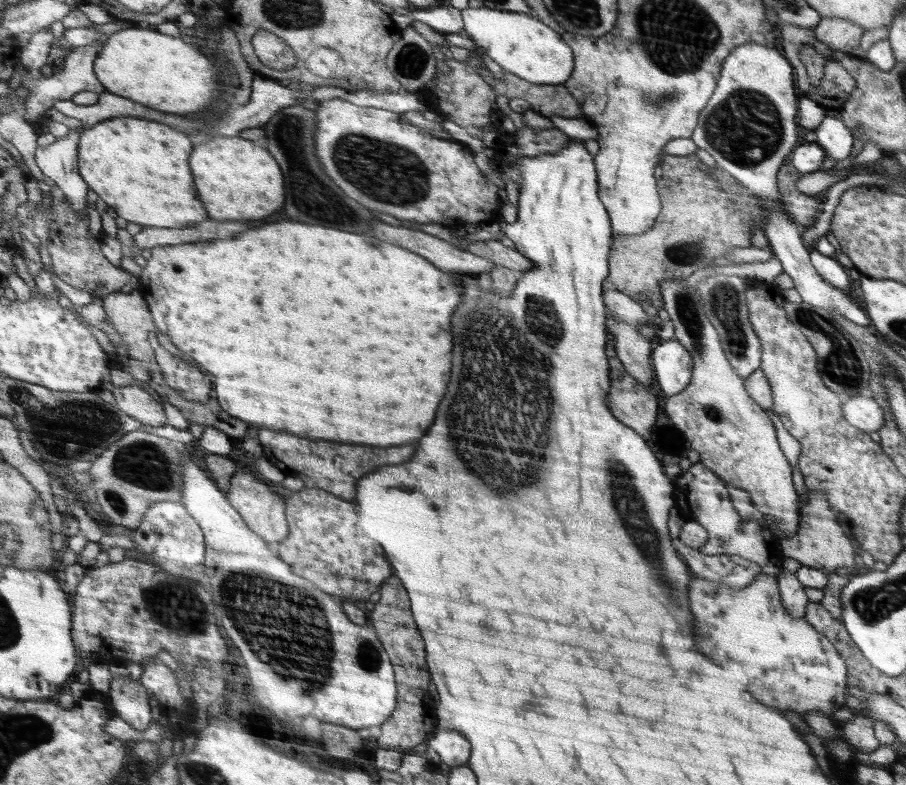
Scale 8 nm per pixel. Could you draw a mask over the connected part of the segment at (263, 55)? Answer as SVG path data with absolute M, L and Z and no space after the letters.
M258 31L251 40L255 53L264 65L288 71L295 67L297 56L291 46L272 32Z

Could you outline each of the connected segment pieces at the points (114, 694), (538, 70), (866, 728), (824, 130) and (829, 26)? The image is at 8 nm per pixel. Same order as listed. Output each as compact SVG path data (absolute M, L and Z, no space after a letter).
M116 678L110 692L112 704L117 714L138 730L148 730L152 726L151 692L141 680Z
M470 8L461 10L463 30L477 46L476 52L487 54L503 69L531 81L532 84L558 85L571 78L575 56L560 32L544 24L533 14L502 12L499 9Z
M856 713L856 717L852 721L839 725L839 730L842 737L858 751L871 753L880 746L873 729L875 722L870 716Z
M824 117L815 132L816 143L824 149L827 157L844 160L849 156L853 146L853 134L844 126L841 117Z
M821 17L815 26L815 37L818 42L826 44L830 49L837 48L846 54L851 54L858 48L860 38L866 28L851 20L836 17Z

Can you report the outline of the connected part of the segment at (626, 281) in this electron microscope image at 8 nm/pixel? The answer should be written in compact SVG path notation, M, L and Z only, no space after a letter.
M696 153L686 156L664 155L660 161L662 177L659 181L659 196L662 210L654 226L642 234L616 234L611 246L610 274L607 285L633 298L649 319L657 320L658 310L664 308L662 284L664 280L684 280L696 270L712 266L716 258L722 257L731 248L746 248L752 245L751 228L763 228L765 208L759 198L742 183L728 185L713 174L714 168L706 166Z

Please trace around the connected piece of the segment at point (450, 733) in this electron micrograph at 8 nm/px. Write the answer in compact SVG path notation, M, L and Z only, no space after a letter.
M435 730L427 740L427 745L436 750L441 762L448 766L464 766L470 756L470 742L462 738L456 730Z

